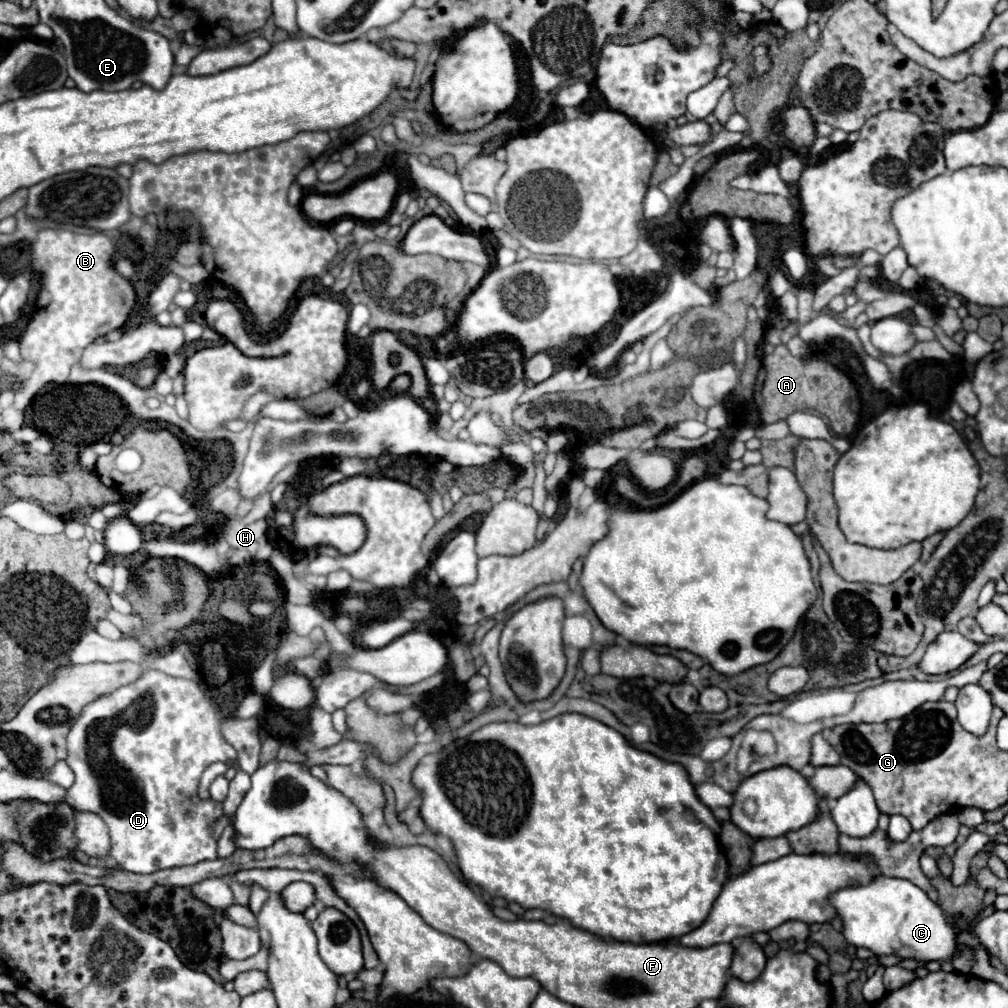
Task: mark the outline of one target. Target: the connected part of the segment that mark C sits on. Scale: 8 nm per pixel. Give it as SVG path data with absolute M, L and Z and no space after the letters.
M884 874L874 876L868 884L862 886L848 886L828 894L828 904L834 908L836 918L842 920L842 934L848 944L856 948L866 948L876 956L894 954L900 958L914 958L914 960L948 960L956 948L956 928L948 922L946 914L928 898L924 890L920 890L910 880L902 878L888 878Z

